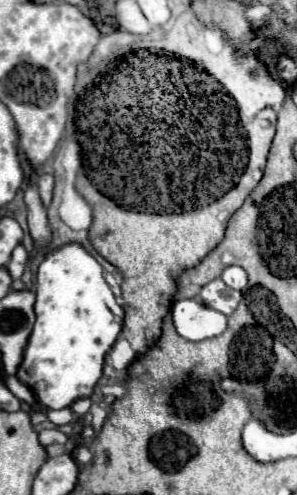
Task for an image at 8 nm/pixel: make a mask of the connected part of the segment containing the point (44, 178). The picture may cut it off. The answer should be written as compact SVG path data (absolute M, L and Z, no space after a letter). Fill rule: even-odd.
M48 173L40 175L40 179L38 179L38 193L40 193L40 199L42 199L44 207L50 205L50 199L52 199L52 185L54 185L54 177L52 177L52 175L48 175Z

